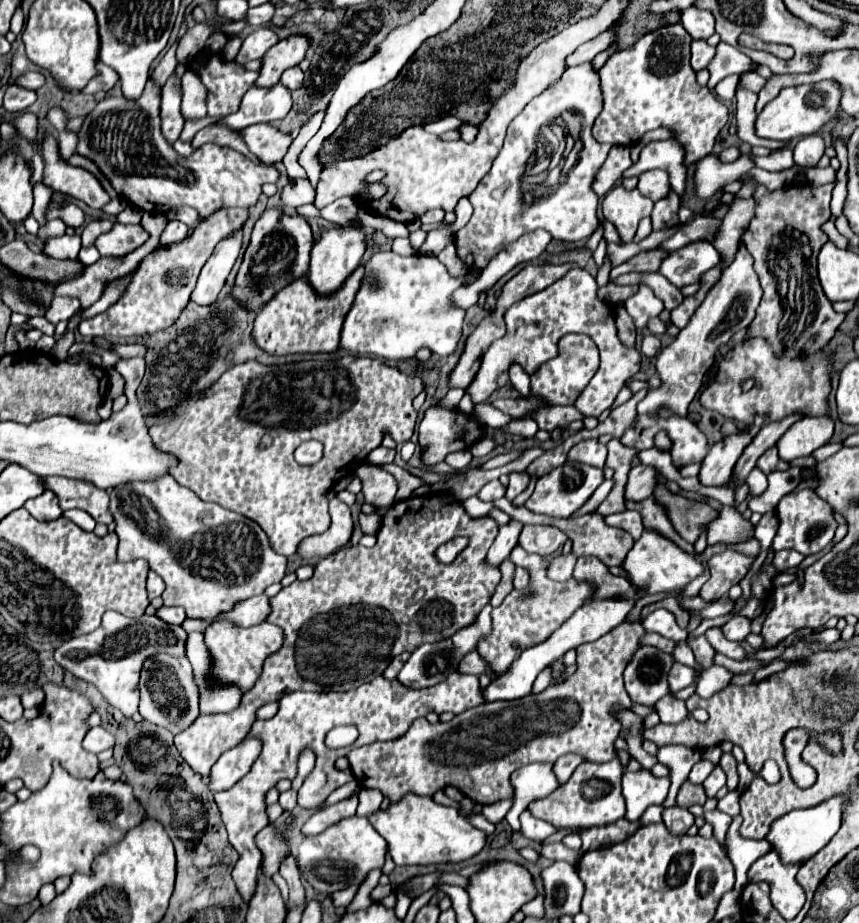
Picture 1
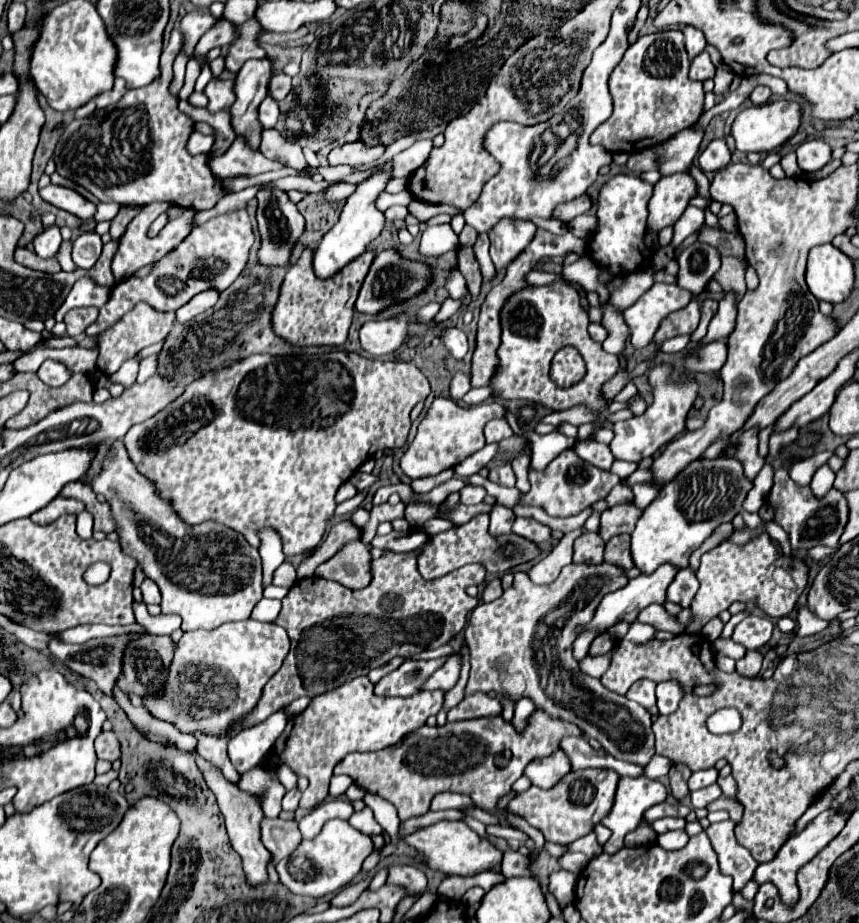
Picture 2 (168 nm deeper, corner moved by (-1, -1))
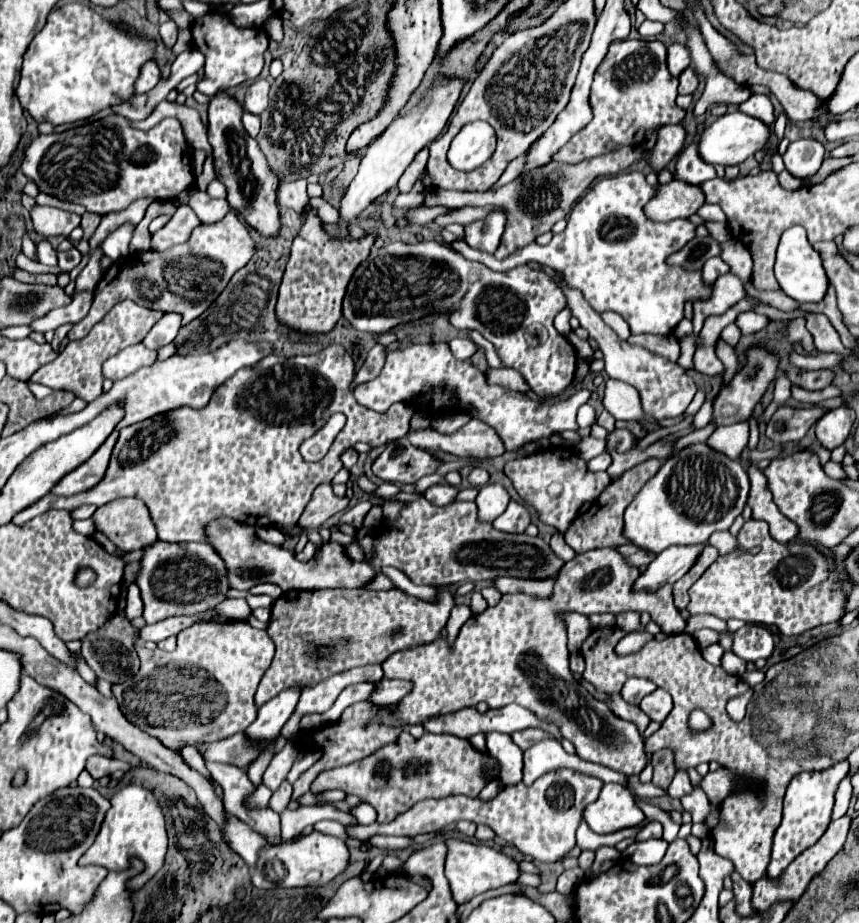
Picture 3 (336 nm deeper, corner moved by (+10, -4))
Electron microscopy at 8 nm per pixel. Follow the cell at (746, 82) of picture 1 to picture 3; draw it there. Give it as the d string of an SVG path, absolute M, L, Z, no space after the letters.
M753 94L747 102L743 102L739 106L739 110L743 114L749 114L753 118L759 118L761 122L767 122L767 126L771 126L775 122L775 116L773 116L773 104L767 96L763 94Z

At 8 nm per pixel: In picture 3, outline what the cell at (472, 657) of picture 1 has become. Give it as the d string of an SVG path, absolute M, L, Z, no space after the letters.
M383 678L383 680L375 682L375 694L371 694L371 698L367 698L367 702L371 702L373 706L387 706L387 704L399 702L399 698L403 698L409 692L411 692L411 682Z

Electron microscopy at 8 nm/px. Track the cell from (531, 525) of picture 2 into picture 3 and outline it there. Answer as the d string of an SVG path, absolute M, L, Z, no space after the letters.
M511 500L507 510L499 518L495 518L493 528L501 530L501 532L525 532L529 522L531 522L529 510L523 504Z

